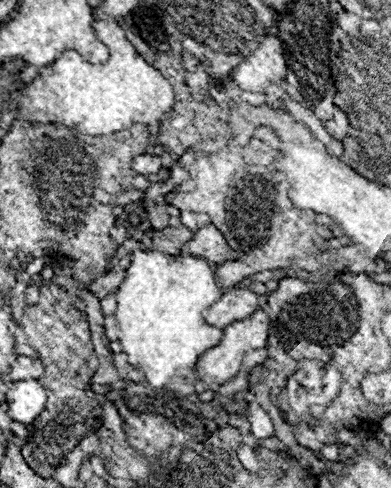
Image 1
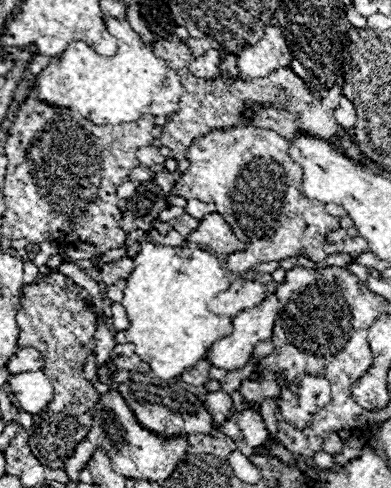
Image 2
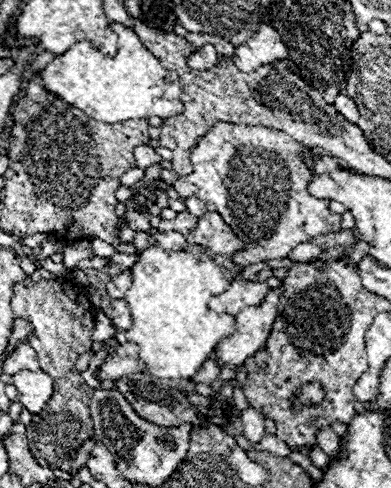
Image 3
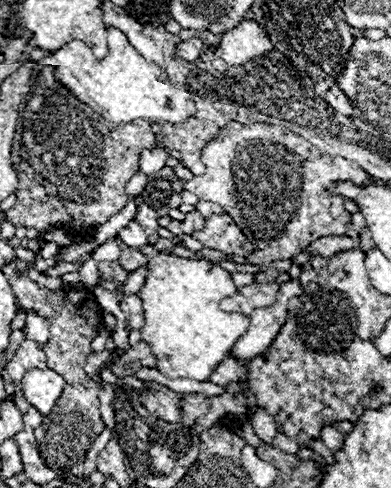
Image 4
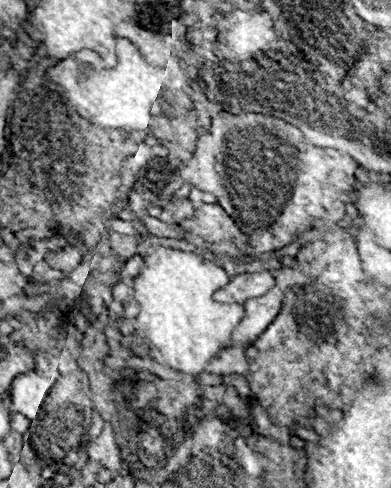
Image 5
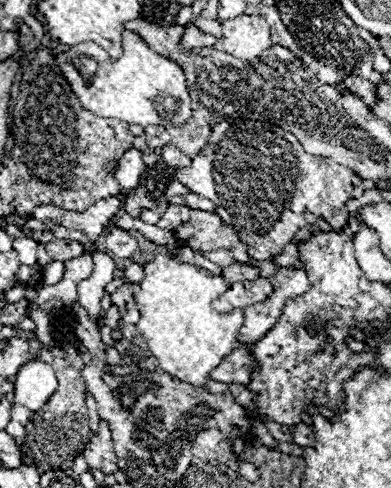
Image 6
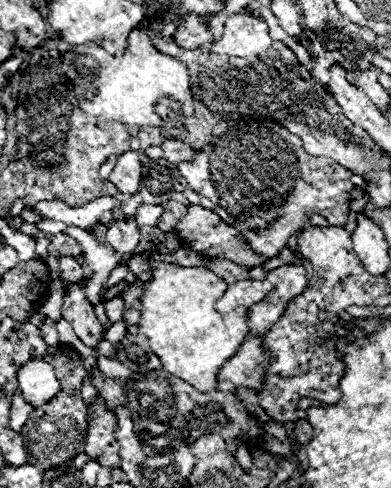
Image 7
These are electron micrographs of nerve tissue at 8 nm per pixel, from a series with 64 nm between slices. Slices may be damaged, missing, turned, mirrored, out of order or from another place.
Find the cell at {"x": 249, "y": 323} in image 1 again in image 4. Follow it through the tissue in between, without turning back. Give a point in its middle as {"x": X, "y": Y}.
{"x": 265, "y": 325}

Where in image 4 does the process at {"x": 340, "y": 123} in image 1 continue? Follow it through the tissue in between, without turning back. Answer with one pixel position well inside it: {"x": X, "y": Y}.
{"x": 336, "y": 98}

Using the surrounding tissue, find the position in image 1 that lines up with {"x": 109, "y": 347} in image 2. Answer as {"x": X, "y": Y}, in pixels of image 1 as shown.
{"x": 102, "y": 356}

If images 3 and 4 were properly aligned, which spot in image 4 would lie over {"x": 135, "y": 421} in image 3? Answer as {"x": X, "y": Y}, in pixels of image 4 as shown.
{"x": 145, "y": 422}

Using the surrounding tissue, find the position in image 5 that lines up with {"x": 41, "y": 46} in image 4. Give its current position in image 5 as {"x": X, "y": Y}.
{"x": 49, "y": 55}

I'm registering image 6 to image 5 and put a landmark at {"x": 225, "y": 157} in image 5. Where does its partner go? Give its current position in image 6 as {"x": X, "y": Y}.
{"x": 223, "y": 165}

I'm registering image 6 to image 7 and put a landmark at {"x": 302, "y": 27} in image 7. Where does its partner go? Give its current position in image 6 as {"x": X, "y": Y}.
{"x": 302, "y": 27}

